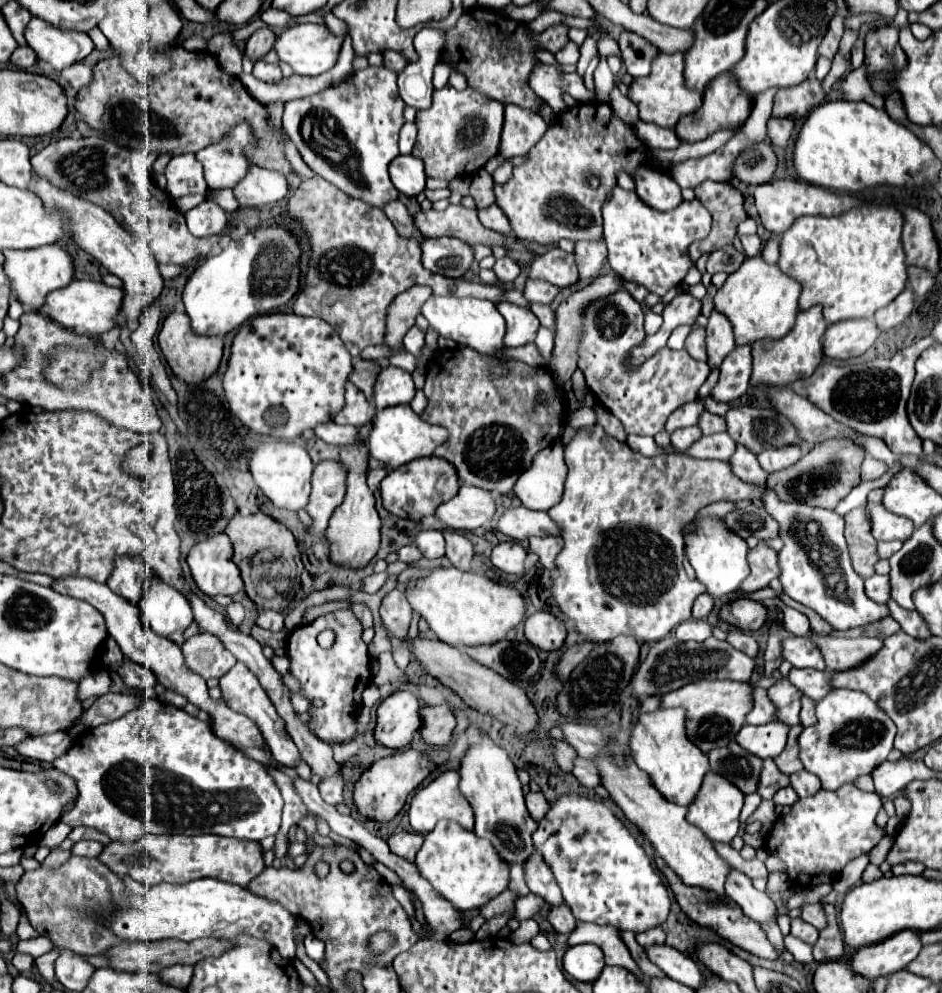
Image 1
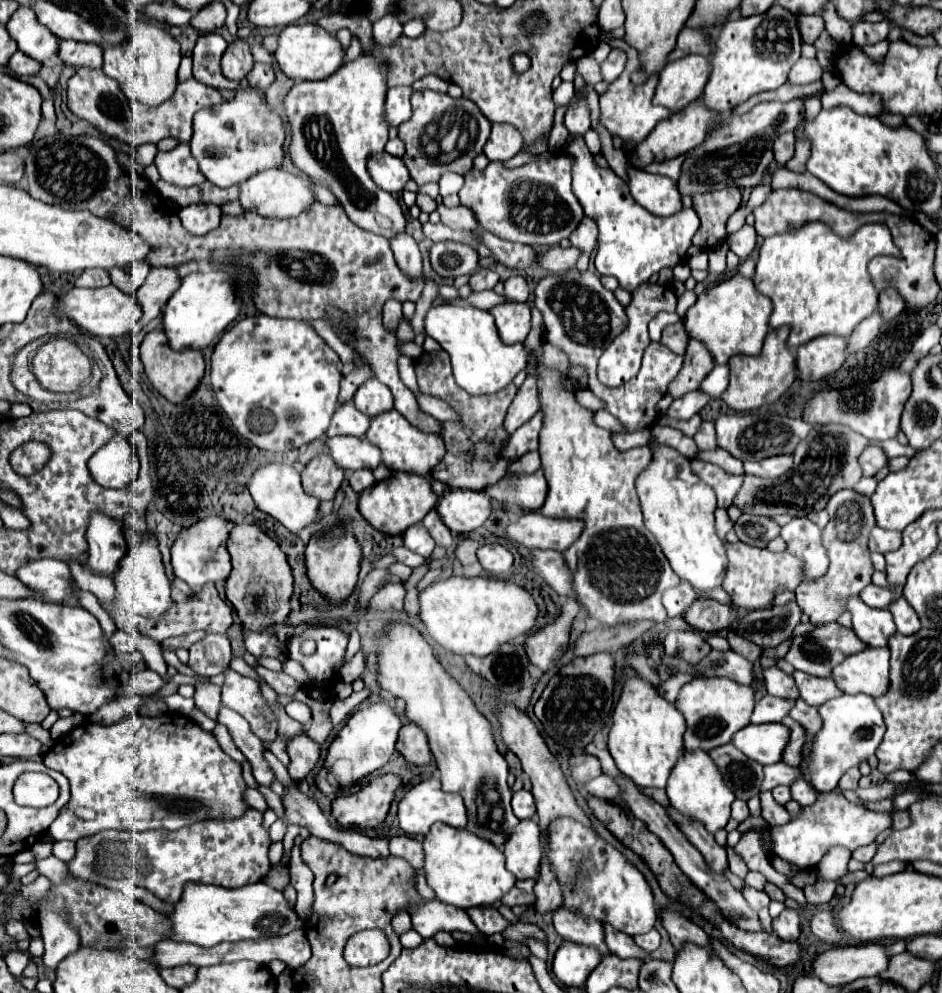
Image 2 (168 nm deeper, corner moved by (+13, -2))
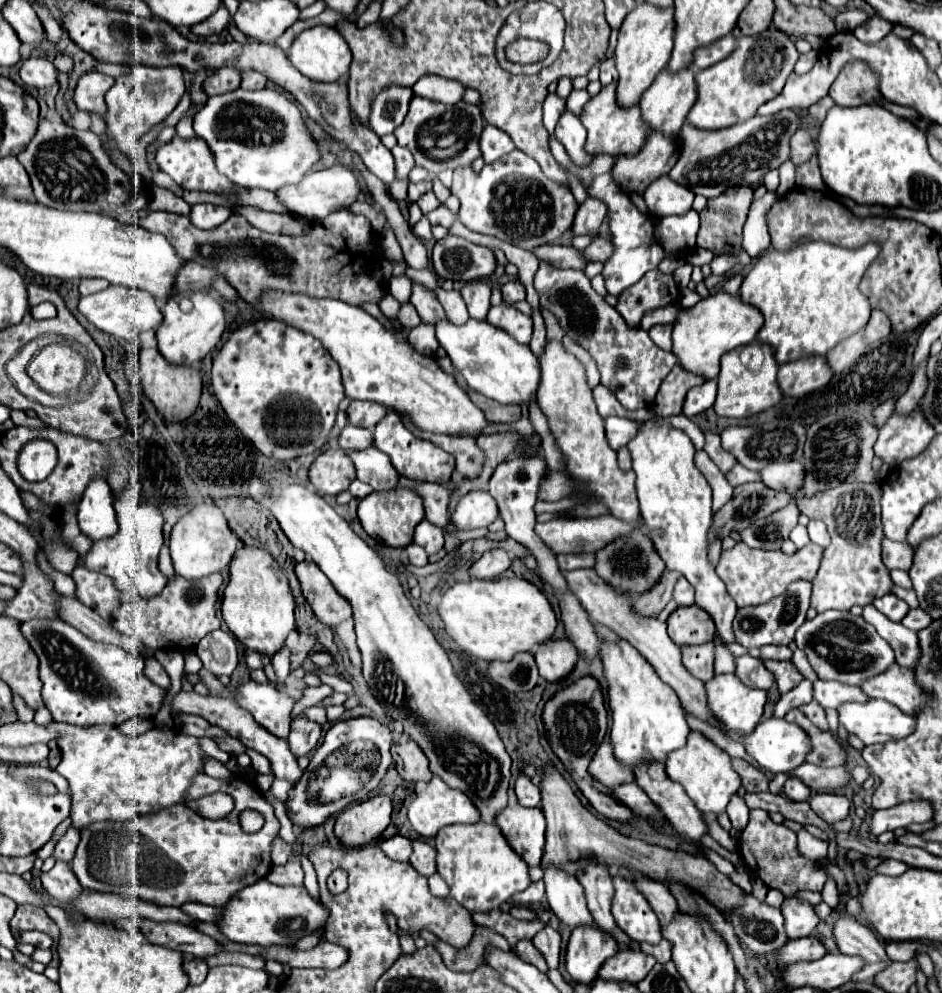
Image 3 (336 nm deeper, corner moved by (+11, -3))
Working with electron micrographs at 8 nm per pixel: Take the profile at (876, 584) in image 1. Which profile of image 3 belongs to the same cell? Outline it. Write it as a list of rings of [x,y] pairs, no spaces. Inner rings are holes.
[[[886,594],[882,598],[876,598],[874,600],[874,606],[884,616],[888,616],[892,622],[900,622],[908,614],[908,610],[910,610],[910,606],[904,600],[900,600],[898,596],[894,596],[894,594]]]

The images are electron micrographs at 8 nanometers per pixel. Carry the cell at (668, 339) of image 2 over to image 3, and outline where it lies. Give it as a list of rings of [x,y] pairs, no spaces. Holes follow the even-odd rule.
[[[656,324],[648,330],[648,336],[654,340],[654,344],[662,350],[670,350],[672,348],[672,324]]]

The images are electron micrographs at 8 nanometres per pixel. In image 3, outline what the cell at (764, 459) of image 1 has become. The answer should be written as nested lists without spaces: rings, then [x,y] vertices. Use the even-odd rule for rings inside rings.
[[[772,462],[762,470],[762,482],[778,492],[796,494],[798,486],[802,486],[802,462]]]

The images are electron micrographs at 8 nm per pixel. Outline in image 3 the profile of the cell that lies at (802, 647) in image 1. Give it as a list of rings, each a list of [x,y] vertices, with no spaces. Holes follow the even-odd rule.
[[[828,610],[816,614],[816,618],[806,620],[798,628],[796,644],[806,652],[820,680],[838,680],[852,686],[860,686],[866,678],[882,674],[882,670],[888,670],[896,662],[892,646],[874,630],[874,626],[852,612]]]

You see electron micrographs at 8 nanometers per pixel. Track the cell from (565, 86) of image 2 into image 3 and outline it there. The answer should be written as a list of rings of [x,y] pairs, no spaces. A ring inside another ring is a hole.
[[[548,94],[546,102],[544,102],[544,126],[550,134],[554,132],[556,122],[562,116],[562,110],[566,110],[566,102],[562,98],[558,98],[556,94]]]

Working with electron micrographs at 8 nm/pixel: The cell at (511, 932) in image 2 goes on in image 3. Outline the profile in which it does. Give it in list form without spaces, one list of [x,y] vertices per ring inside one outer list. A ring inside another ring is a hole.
[[[546,926],[542,932],[538,932],[532,938],[532,942],[538,950],[542,950],[542,954],[544,954],[550,968],[560,966],[560,934],[554,928]]]

